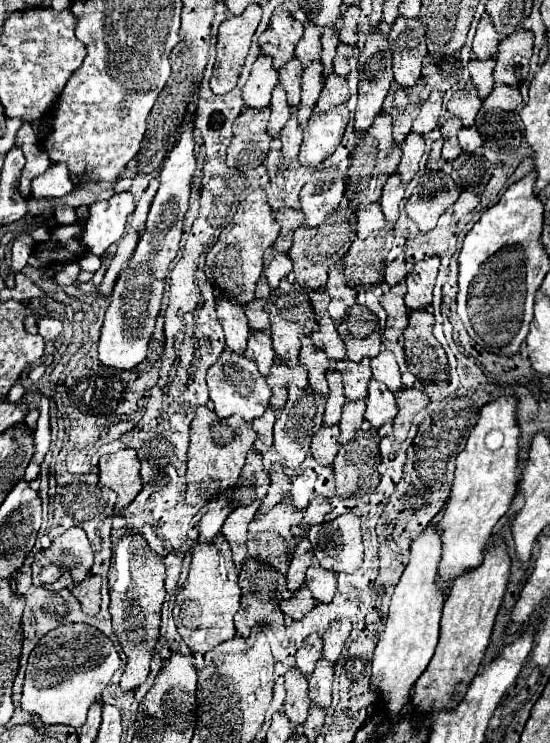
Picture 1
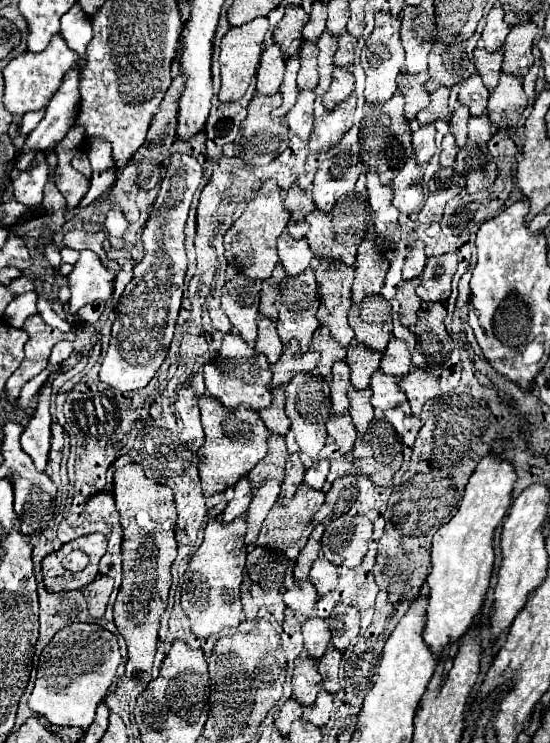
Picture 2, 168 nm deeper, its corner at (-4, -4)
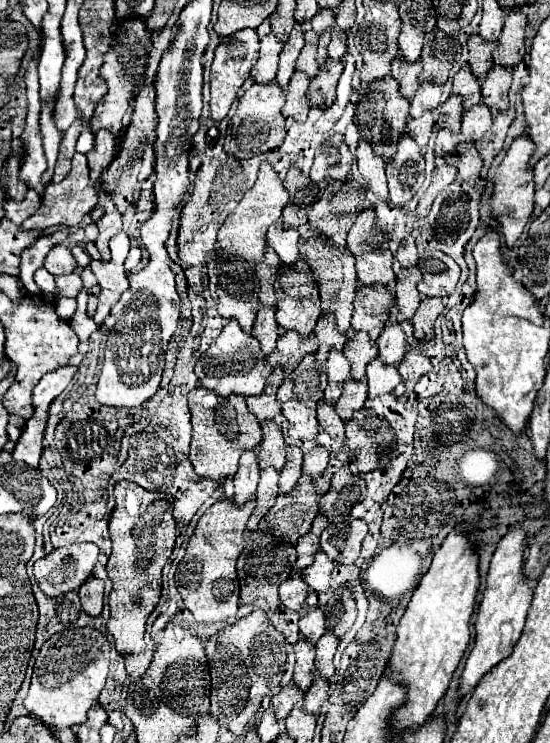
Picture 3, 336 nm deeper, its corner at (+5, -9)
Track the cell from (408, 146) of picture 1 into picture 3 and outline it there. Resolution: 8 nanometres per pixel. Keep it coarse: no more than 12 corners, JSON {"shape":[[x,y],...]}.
{"shape":[[434,114],[408,120],[406,132],[420,148],[428,144]]}

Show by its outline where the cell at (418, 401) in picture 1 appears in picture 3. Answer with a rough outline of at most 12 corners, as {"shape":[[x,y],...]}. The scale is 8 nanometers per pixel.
{"shape":[[416,350],[404,356],[398,372],[406,390],[412,390],[426,372],[430,360]]}

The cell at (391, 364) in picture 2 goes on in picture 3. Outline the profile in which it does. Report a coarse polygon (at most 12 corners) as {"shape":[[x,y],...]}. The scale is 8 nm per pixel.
{"shape":[[390,326],[378,338],[378,356],[398,366],[406,354],[402,328]]}

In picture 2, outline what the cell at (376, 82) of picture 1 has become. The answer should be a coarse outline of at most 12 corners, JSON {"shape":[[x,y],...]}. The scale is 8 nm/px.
{"shape":[[375,13],[361,51],[365,99],[385,103],[405,61],[401,17]]}

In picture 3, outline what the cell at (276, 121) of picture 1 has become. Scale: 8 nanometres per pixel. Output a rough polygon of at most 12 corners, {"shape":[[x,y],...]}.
{"shape":[[296,24],[280,52],[276,82],[288,88],[304,32]]}

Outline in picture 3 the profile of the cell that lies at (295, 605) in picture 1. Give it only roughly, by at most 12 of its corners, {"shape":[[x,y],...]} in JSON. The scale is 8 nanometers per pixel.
{"shape":[[288,578],[280,586],[280,600],[292,612],[302,608],[308,584]]}

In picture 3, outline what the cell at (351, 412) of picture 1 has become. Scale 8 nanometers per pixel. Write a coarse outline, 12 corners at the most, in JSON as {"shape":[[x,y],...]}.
{"shape":[[348,378],[340,400],[338,416],[350,422],[362,410],[368,394],[364,380]]}

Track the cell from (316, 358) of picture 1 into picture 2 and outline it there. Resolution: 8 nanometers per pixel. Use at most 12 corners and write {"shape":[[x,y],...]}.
{"shape":[[327,325],[313,333],[313,349],[321,353],[319,375],[331,379],[331,365],[345,359],[345,347]]}

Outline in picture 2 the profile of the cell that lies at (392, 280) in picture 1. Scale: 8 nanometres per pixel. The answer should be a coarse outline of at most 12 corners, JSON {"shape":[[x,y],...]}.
{"shape":[[411,247],[403,279],[419,277],[423,273],[427,255],[419,247]]}

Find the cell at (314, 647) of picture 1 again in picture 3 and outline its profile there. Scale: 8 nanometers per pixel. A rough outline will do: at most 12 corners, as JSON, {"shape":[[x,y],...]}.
{"shape":[[324,612],[302,616],[300,634],[314,646],[324,632]]}

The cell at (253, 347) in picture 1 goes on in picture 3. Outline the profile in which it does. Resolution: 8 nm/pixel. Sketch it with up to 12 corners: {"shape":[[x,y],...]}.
{"shape":[[260,306],[252,336],[270,356],[278,340],[274,308]]}

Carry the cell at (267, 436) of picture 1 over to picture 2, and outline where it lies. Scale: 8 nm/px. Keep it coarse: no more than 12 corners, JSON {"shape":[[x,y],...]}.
{"shape":[[273,389],[273,401],[259,411],[269,433],[285,435],[289,417],[285,415],[283,389]]}

